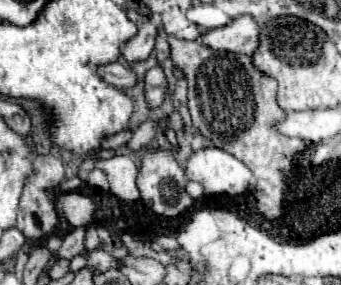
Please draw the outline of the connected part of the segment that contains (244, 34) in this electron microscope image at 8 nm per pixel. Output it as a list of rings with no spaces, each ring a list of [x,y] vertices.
[[[240,16],[224,28],[202,34],[202,44],[212,50],[226,50],[232,54],[252,56],[258,46],[258,24],[250,16]]]

